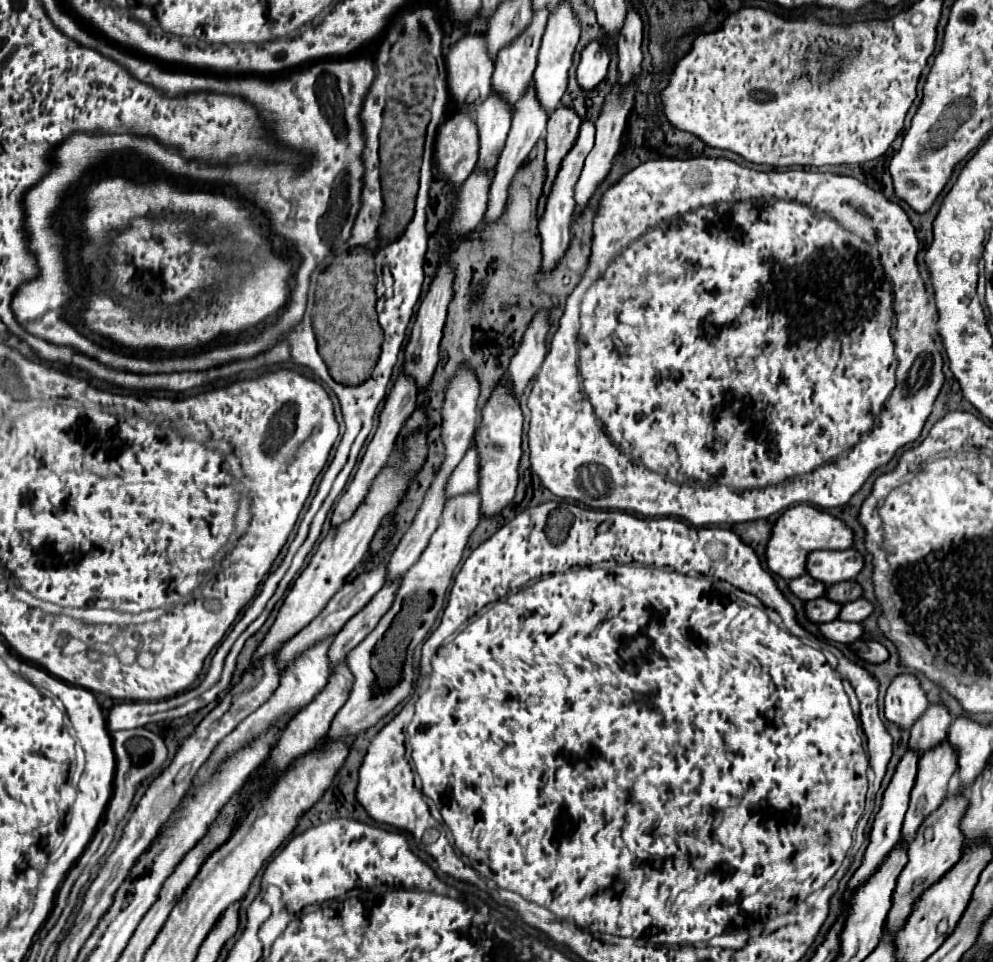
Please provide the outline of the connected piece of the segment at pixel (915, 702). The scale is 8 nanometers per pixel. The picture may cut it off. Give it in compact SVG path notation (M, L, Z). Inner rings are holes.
M899 675L885 695L885 717L899 729L911 729L927 709L925 691L913 675Z

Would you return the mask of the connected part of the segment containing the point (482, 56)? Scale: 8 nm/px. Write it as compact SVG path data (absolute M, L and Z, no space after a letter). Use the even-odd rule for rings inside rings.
M467 35L455 43L447 55L447 85L453 101L461 107L467 93L479 87L481 99L485 101L491 93L493 63L487 59L487 47L481 35Z

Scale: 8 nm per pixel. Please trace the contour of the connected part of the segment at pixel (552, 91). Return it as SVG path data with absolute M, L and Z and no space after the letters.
M563 1L559 5L559 11L555 11L555 15L549 15L547 29L545 29L541 49L539 49L537 69L535 69L535 75L533 75L535 97L537 97L539 105L543 107L543 111L547 115L551 115L559 107L561 97L567 91L567 73L569 73L569 67L573 63L573 53L575 53L577 41L579 41L579 21L573 15L569 3Z

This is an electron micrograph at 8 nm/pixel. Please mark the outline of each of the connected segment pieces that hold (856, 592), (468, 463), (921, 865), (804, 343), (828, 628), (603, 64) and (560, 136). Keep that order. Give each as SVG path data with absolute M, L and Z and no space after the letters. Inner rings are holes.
M853 579L851 581L843 581L843 583L835 583L835 585L827 587L825 597L829 597L835 603L847 603L847 601L853 601L853 599L861 597L861 587Z
M475 439L471 441L467 455L459 461L445 485L445 501L457 495L479 493L479 453L475 447Z
M963 795L947 797L943 801L943 807L939 807L939 811L935 811L935 815L931 815L931 819L923 823L919 839L915 839L915 843L911 843L911 847L907 849L909 861L897 879L897 887L891 895L891 909L885 919L887 933L895 935L899 929L903 929L907 917L913 911L915 901L923 895L923 891L927 891L933 883L937 883L959 861L959 843L963 843L963 835L959 835L959 815L963 815L963 807L967 807L967 797Z
M696 156L689 157L687 159L678 159L671 157L666 158L662 157L657 159L657 161L647 161L647 163L641 163L637 169L633 169L633 171L629 171L627 175L623 175L623 179L619 181L619 183L615 183L611 189L607 189L605 191L605 195L603 195L603 199L601 199L601 209L599 209L599 213L597 213L597 217L595 217L595 225L593 225L593 233L595 233L595 237L593 237L593 253L591 253L591 261L589 261L589 267L587 267L587 271L585 271L585 275L583 275L583 279L581 279L581 283L575 287L575 291L569 295L566 300L565 308L563 315L559 322L559 329L557 329L557 333L553 335L551 339L551 345L549 345L549 353L547 353L547 357L545 357L545 361L543 361L543 365L541 365L541 369L539 369L539 373L537 373L537 377L535 377L535 383L533 383L533 389L531 389L531 393L529 393L529 399L527 399L527 405L529 405L529 409L531 409L531 425L529 425L529 449L531 449L531 470L533 473L541 479L541 483L553 493L553 495L557 495L557 497L563 497L563 499L575 499L575 501L581 501L581 503L585 503L587 507L593 507L593 509L617 509L617 511L627 511L627 513L641 513L643 517L679 517L679 519L683 519L683 521L689 521L691 525L695 525L695 527L703 527L703 525L719 525L719 523L743 523L743 521L753 521L753 519L767 519L767 517L771 517L773 513L779 513L779 511L785 511L787 507L791 507L791 505L797 505L797 503L809 503L809 505L815 505L815 507L823 507L823 509L831 509L831 507L841 507L843 503L847 503L859 489L861 489L861 485L867 481L867 477L871 475L871 473L875 473L877 469L881 469L881 467L885 467L893 457L895 457L895 453L903 447L903 445L907 445L907 443L911 443L913 439L917 439L919 437L919 433L921 433L921 429L923 429L923 425L925 425L925 419L929 417L929 413L931 413L931 405L933 405L933 401L935 401L935 397L939 395L939 389L941 389L941 385L943 385L943 371L941 371L941 367L943 367L943 355L941 355L941 351L937 349L937 345L935 345L935 331L933 331L933 325L935 325L935 309L931 307L931 303L927 301L927 295L925 295L925 283L923 283L923 279L921 279L921 275L919 275L919 269L917 269L917 261L915 261L915 257L917 257L917 253L919 253L919 239L917 239L917 235L915 235L915 229L913 229L913 225L911 225L911 221L909 221L909 217L907 217L907 213L897 205L897 203L891 203L891 201L887 201L885 197L883 197L883 193L879 193L879 191L875 191L875 189L871 189L871 187L867 187L865 183L861 183L861 181L857 181L855 177L847 177L847 175L835 175L835 173L830 172L819 172L817 170L803 170L801 168L796 169L789 168L788 170L779 171L777 169L772 169L770 171L755 171L755 169L749 169L749 167L741 167L741 165L737 165L735 161L729 161L729 159L725 159L722 157L705 157L705 156ZM847 231L851 231L851 233L855 233L855 235L859 235L859 237L865 237L865 233L873 233L875 235L875 239L877 239L877 251L879 251L879 257L877 257L877 253L873 253L873 251L867 251L867 245L865 245L865 241L863 239L859 239L859 237L855 237L855 235L851 235L851 233L847 233ZM893 303L895 303L895 329L897 329L897 335L893 335L893 341L891 341L891 335L889 335L889 331L891 331L891 327L893 327L893 323L891 323L891 319L893 319ZM895 357L899 359L899 377L897 377L897 385L895 385ZM601 423L607 423L607 431L611 431L611 439L603 433L603 429L601 429Z
M829 621L829 623L821 623L819 625L819 633L823 635L823 639L827 641L835 641L835 643L853 643L861 637L863 629L859 623L849 623L849 621Z
M599 41L589 43L583 53L581 53L581 61L577 67L577 83L583 91L593 91L607 75L607 67L609 67L609 55L607 51L603 51L603 47L599 47Z
M563 105L559 107L559 111L555 111L555 115L551 115L551 119L547 123L547 157L545 157L547 179L545 179L543 197L539 199L539 205L537 205L539 219L545 213L547 197L551 193L553 181L561 169L561 161L573 149L573 145L579 137L579 127L581 127L581 119L577 117L577 113Z

